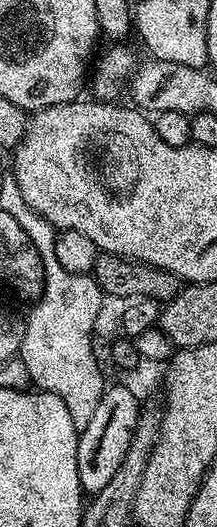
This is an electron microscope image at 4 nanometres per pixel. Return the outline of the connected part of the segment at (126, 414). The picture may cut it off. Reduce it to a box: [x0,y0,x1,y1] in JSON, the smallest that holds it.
[77,385,142,496]

